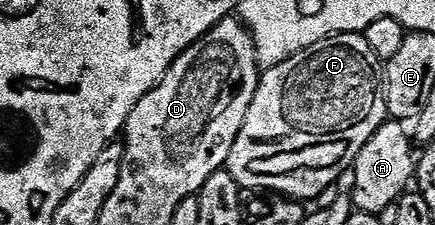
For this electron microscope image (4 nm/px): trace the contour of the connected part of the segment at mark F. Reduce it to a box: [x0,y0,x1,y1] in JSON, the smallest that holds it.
[227,33,386,203]

